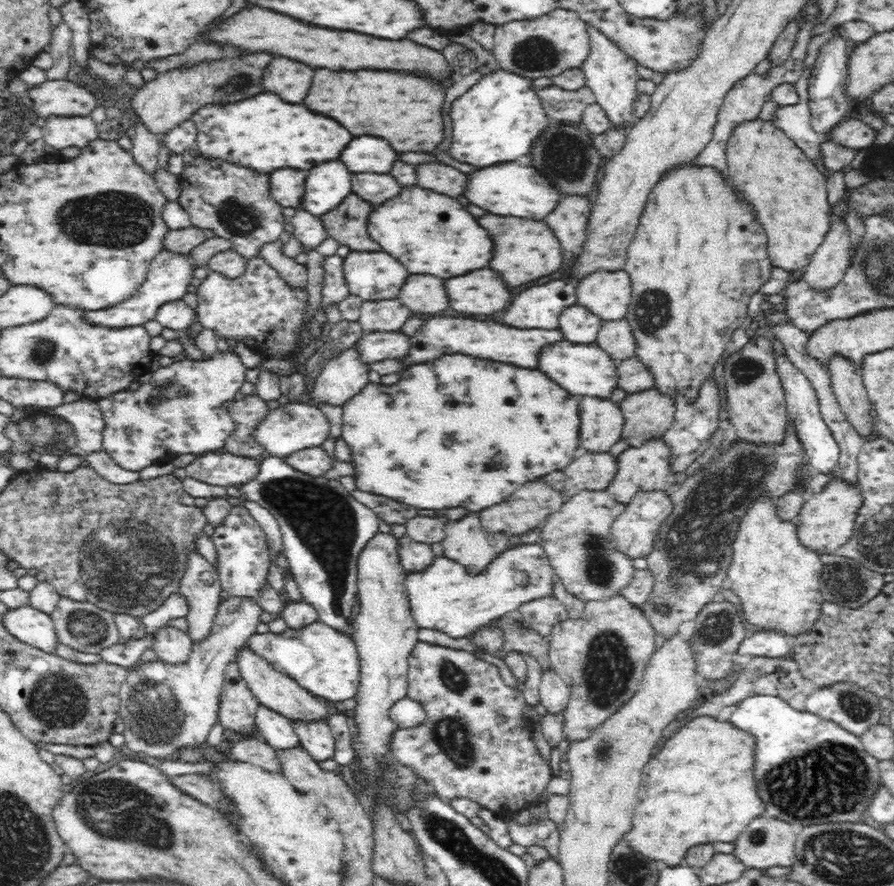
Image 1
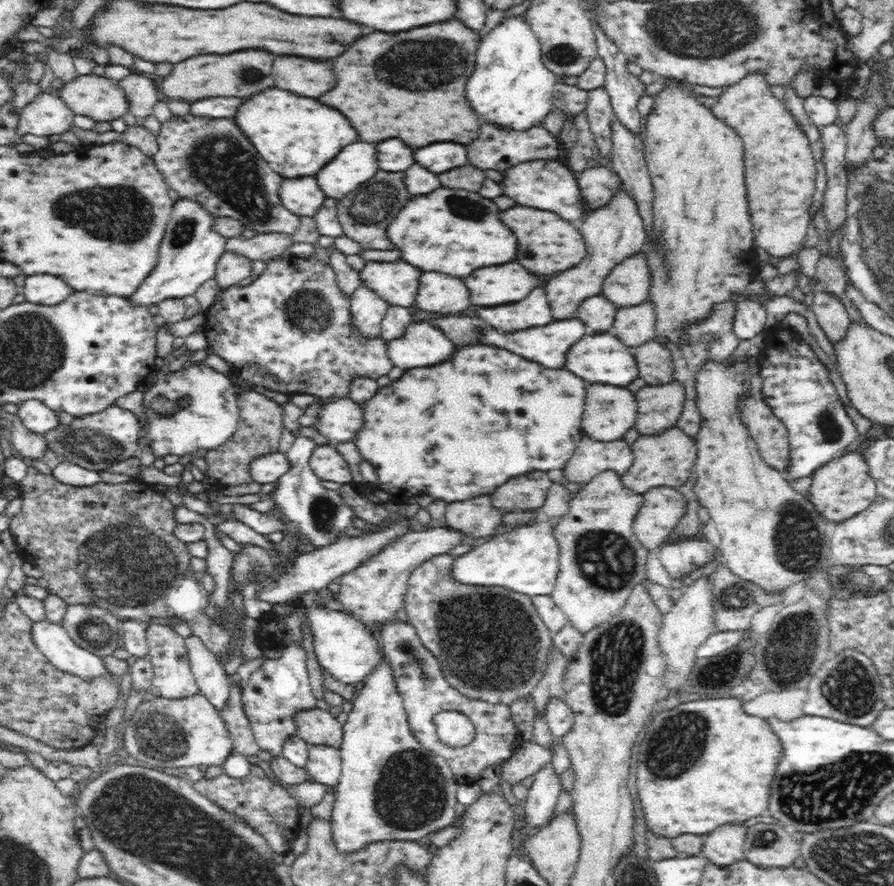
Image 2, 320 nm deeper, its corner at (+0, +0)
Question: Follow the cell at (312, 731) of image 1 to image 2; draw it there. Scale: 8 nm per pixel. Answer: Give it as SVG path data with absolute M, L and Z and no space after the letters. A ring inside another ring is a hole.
M309 745L305 766L312 781L334 788L341 777L341 758L337 747Z

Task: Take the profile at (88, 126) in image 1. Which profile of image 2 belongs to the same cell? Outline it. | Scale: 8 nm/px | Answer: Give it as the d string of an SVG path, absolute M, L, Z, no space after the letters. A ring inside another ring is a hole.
M38 93L18 114L17 137L63 134L73 124L72 109L57 95Z

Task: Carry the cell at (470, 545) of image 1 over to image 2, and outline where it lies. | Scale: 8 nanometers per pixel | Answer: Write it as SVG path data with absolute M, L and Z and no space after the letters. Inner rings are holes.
M485 494L448 503L444 516L446 526L472 538L493 536L496 528L501 526L502 510L492 504L492 499L492 494Z

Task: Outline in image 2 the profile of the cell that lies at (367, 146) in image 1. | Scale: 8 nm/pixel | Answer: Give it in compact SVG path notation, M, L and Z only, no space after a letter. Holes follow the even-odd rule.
M400 138L384 140L378 144L378 164L380 170L404 172L414 164L414 150L410 150Z

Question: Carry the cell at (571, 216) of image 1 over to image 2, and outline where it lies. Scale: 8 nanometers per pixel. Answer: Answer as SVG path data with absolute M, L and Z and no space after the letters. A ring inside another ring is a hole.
M594 165L576 175L583 201L589 208L603 207L623 187L612 168Z

